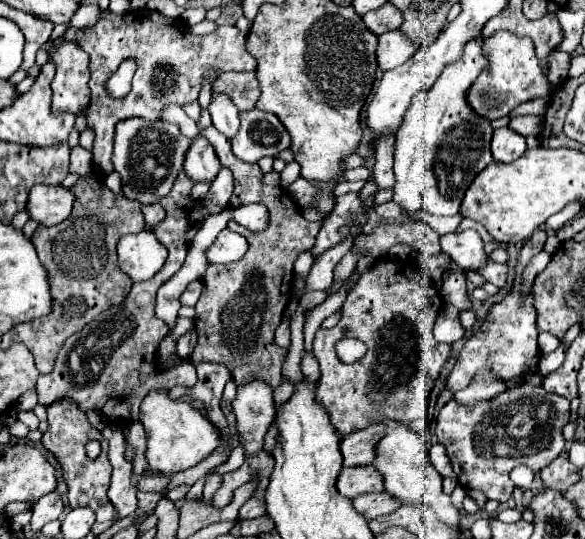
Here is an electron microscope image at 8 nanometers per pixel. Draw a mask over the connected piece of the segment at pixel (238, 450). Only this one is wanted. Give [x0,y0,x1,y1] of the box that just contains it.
[210,445,244,475]

